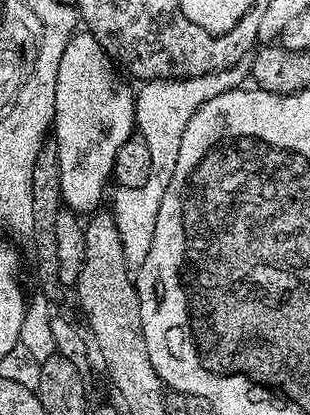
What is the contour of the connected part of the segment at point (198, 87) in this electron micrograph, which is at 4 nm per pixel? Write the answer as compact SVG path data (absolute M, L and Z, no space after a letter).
M256 49L247 51L239 61L221 71L211 71L205 75L180 77L176 80L151 80L142 83L136 91L134 104L136 118L134 125L138 135L143 137L150 147L151 164L154 166L151 176L143 187L117 188L111 210L114 214L120 241L123 242L125 263L132 269L138 269L146 261L147 252L154 238L155 221L158 217L159 205L170 182L179 158L179 147L183 138L183 130L192 118L195 110L203 102L242 87L253 73Z

